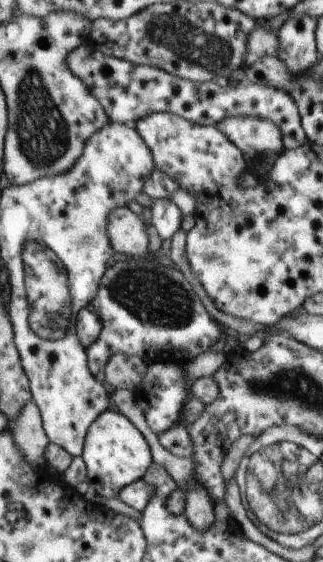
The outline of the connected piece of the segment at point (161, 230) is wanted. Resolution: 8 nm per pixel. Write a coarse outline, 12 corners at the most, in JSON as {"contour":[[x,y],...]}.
{"contour":[[171,199],[155,200],[151,226],[161,239],[171,239],[183,213]]}

